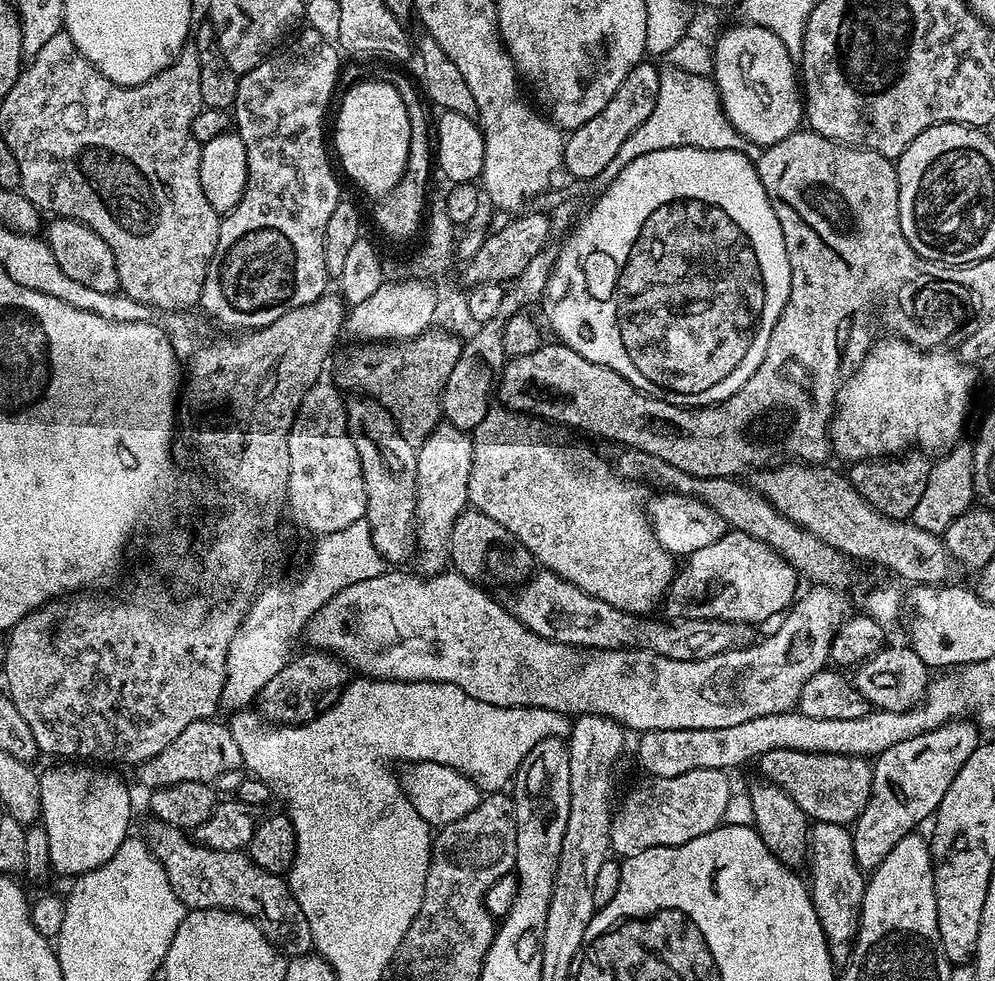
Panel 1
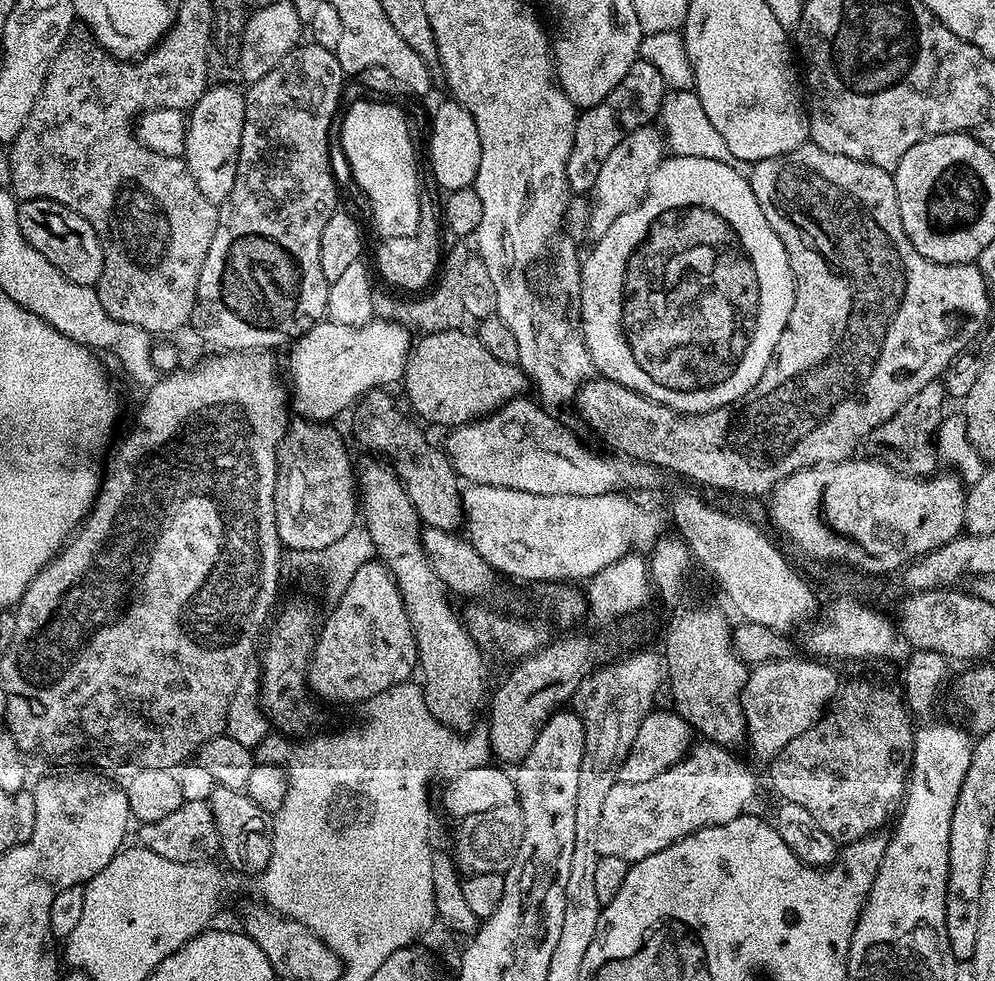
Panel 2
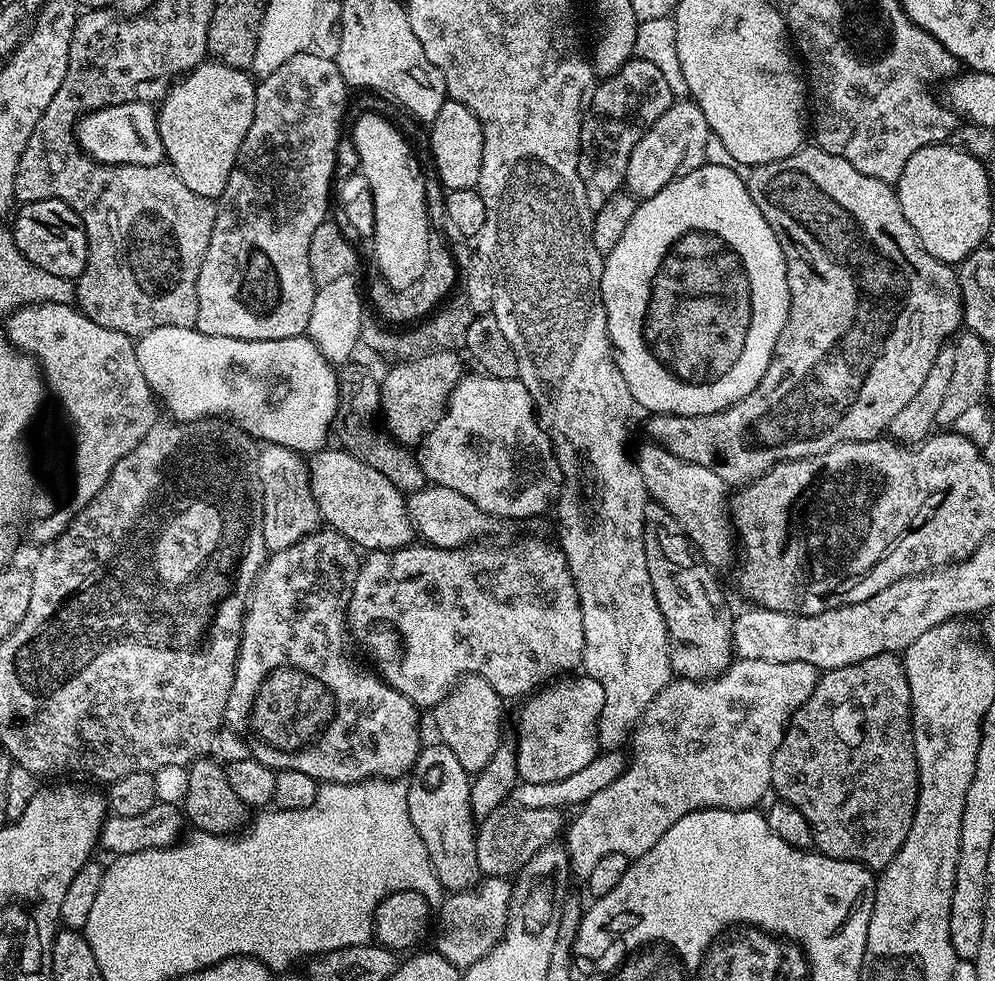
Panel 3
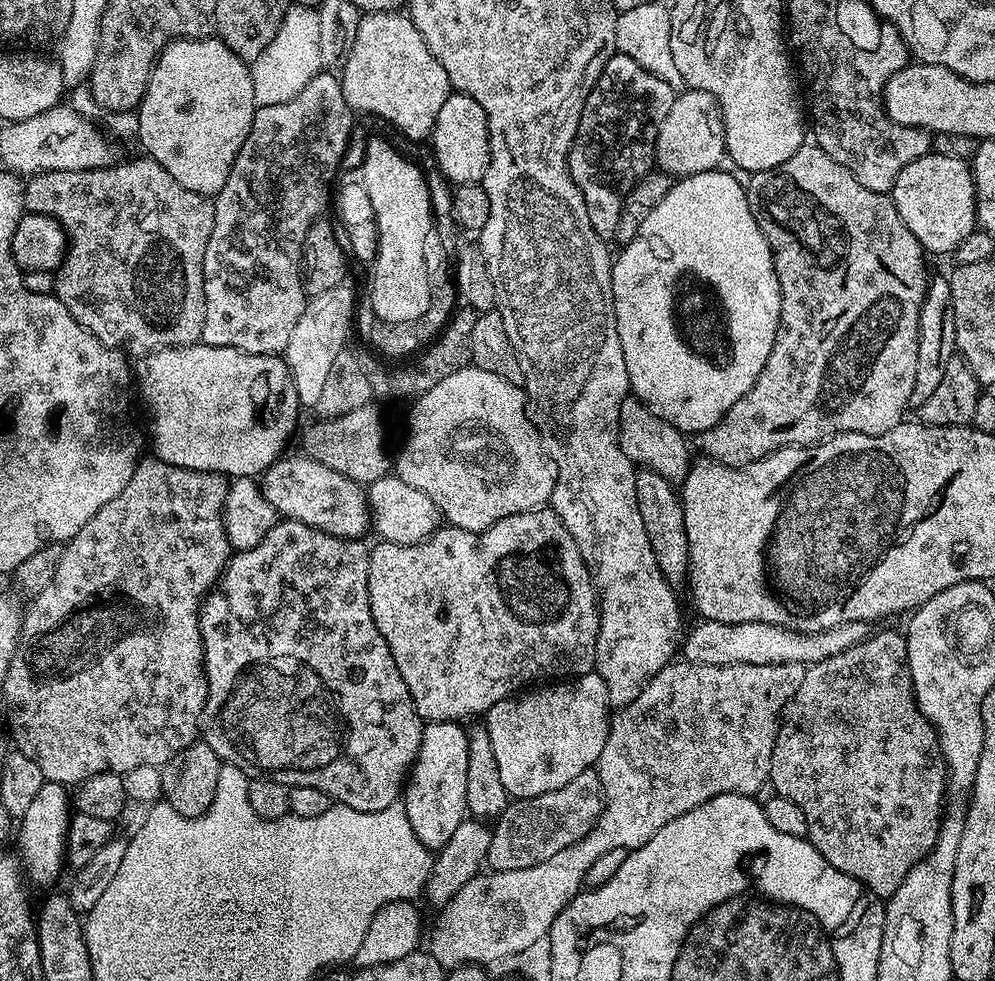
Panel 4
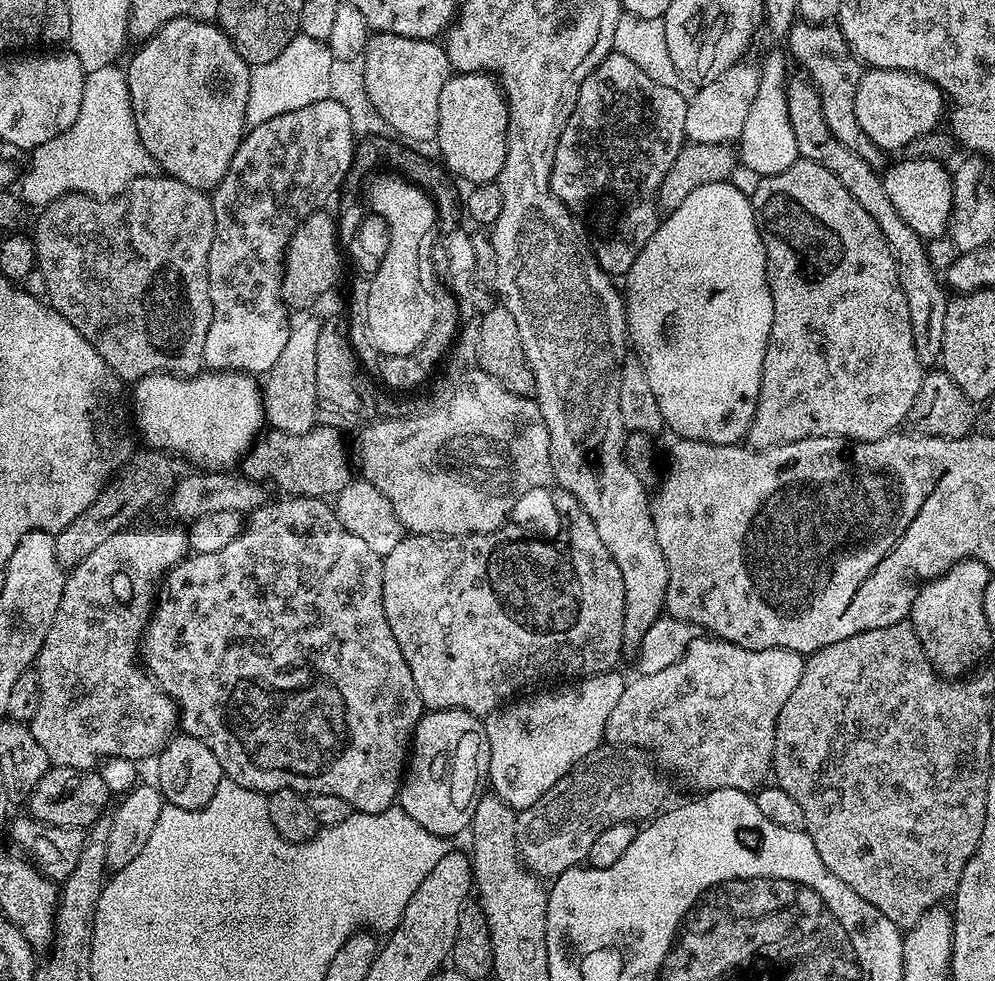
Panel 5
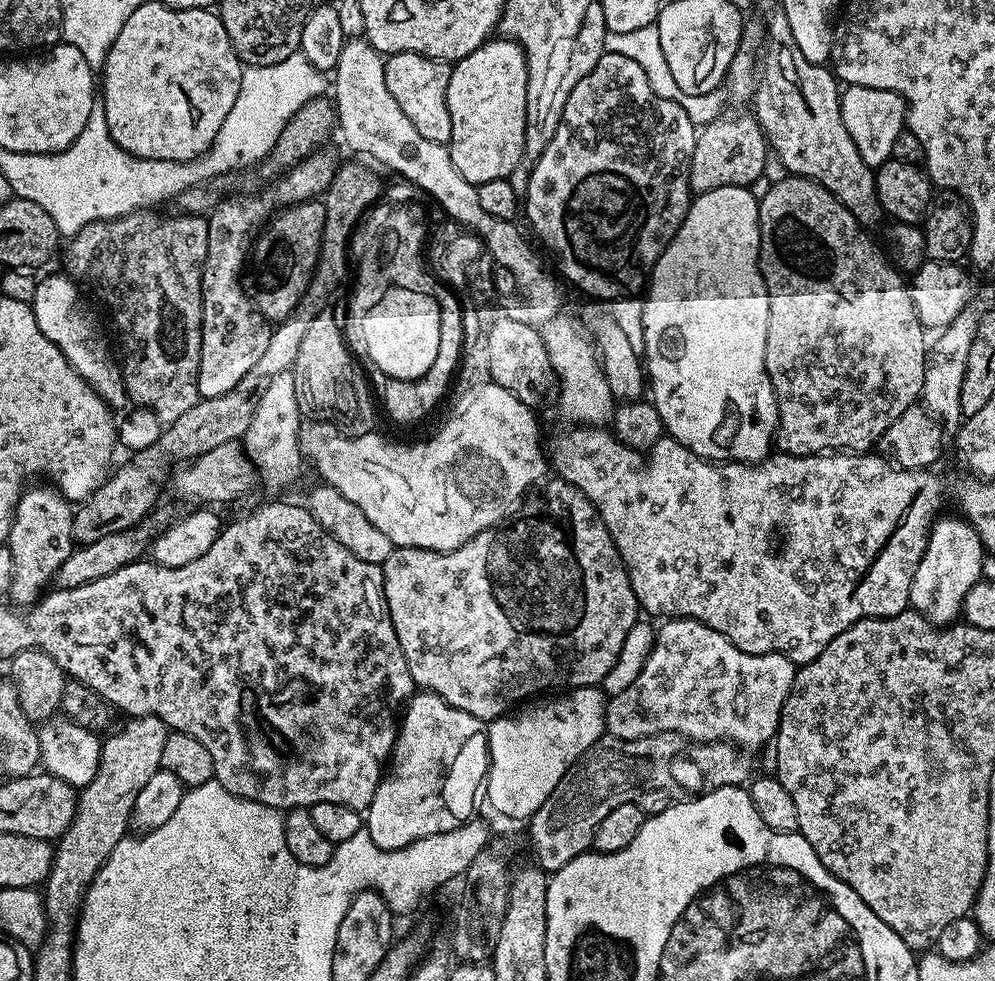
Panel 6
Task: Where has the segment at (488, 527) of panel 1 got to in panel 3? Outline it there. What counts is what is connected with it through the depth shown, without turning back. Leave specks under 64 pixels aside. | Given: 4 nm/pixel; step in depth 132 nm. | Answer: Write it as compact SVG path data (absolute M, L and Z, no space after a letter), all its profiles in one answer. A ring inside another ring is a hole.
M352 362L345 363L339 369L340 401L336 406L336 413L332 419L331 431L337 436L339 447L346 452L353 452L355 456L374 466L378 474L386 474L390 482L405 494L417 492L425 487L426 479L419 459L412 456L407 447L397 443L391 436L385 434L378 427L378 413L380 411L380 380L371 371L362 376L362 366L352 372ZM376 424L377 428L376 429ZM380 432L381 433L380 433Z

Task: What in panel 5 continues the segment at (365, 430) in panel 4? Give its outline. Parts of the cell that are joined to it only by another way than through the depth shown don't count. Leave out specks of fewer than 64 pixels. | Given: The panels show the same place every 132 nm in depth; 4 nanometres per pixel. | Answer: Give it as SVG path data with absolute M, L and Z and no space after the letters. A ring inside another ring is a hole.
M323 424L293 436L275 430L265 431L244 455L242 475L258 484L273 484L289 497L335 498L346 485L352 483L354 468L348 465L348 452L344 449L344 440L339 430Z

